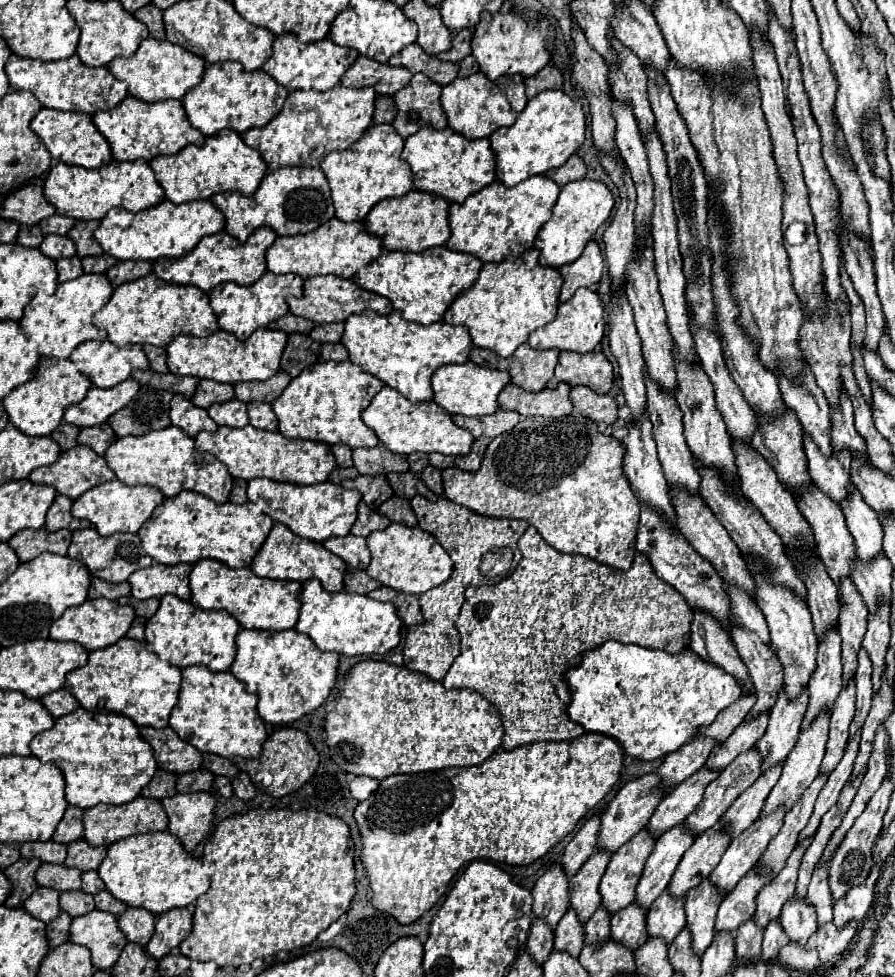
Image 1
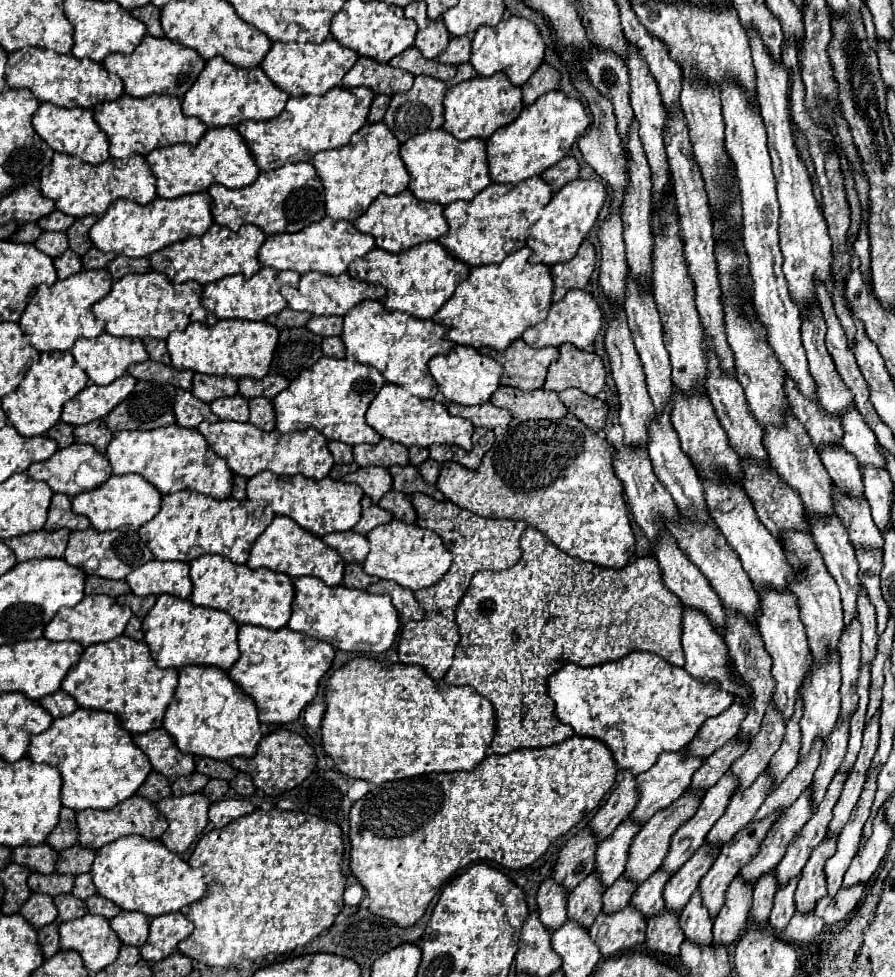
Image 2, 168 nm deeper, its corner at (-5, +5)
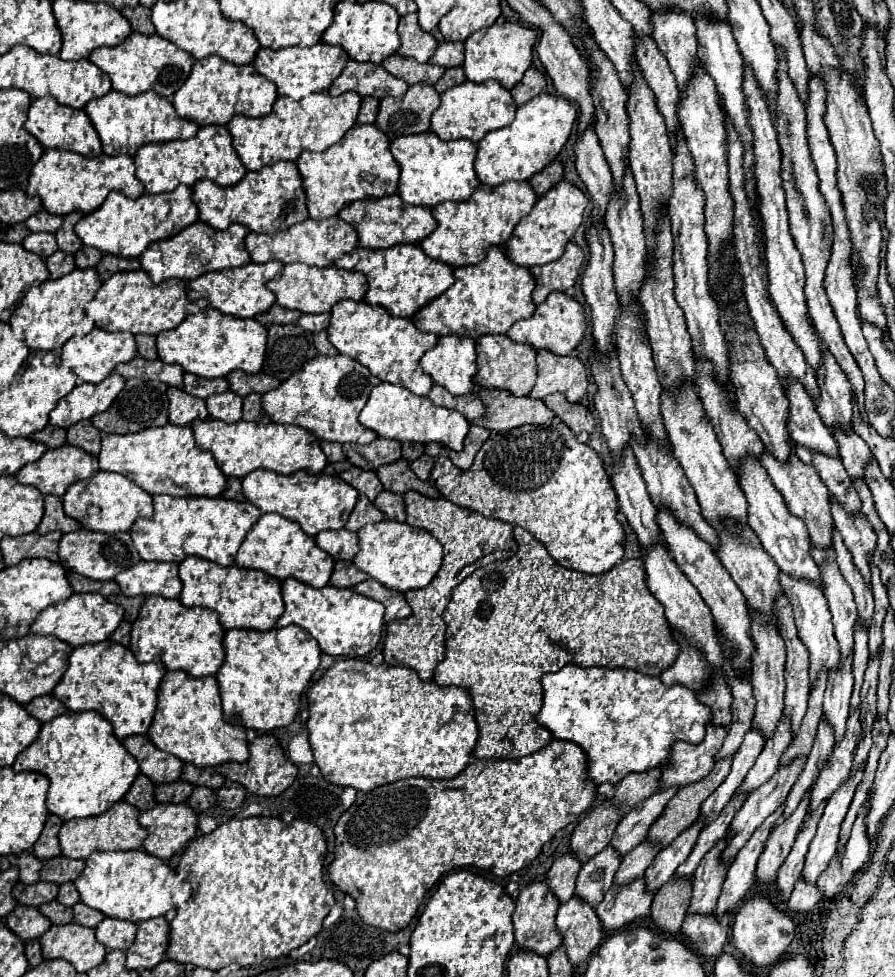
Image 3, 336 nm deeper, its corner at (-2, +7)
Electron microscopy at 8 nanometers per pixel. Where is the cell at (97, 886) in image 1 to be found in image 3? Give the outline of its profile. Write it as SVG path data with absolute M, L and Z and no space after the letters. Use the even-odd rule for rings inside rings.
M65 882L59 886L59 894L55 898L57 902L61 902L63 906L75 906L79 902L79 892L75 890L73 882Z

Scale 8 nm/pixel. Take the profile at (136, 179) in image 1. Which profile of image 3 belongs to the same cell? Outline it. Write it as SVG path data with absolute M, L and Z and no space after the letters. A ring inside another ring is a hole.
M45 150L29 174L25 194L39 196L49 214L65 216L75 210L83 214L97 210L111 190L119 190L129 198L139 198L145 192L135 176L135 162L131 156L99 154L95 158L85 158L67 150Z

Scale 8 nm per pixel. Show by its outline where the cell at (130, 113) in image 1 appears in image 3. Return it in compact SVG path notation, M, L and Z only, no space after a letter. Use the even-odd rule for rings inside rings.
M111 90L109 94L91 100L85 106L85 112L91 118L95 130L99 132L103 152L109 156L117 156L117 154L133 156L137 152L137 146L141 144L169 142L177 138L185 140L185 138L193 138L199 130L197 122L179 118L173 104L155 92L141 92L137 96L127 96Z

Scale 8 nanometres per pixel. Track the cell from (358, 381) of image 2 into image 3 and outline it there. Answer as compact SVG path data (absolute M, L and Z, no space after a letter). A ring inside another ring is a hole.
M337 354L337 356L315 356L301 370L291 374L275 390L263 394L263 410L271 416L275 424L295 424L313 432L321 440L329 442L355 442L369 444L377 434L359 424L359 410L365 406L371 390L379 380L357 360Z

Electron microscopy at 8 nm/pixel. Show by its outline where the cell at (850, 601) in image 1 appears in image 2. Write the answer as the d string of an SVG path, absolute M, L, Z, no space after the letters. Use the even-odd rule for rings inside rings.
M830 516L830 518L810 518L810 524L812 524L812 536L814 536L814 542L816 546L820 548L822 556L824 556L824 564L830 572L830 576L836 580L838 588L840 588L840 594L842 594L842 608L844 608L844 622L850 624L858 614L856 614L856 600L858 600L858 594L862 590L862 584L858 580L858 560L856 560L856 554L854 554L854 548L850 546L848 542L848 532L846 528L842 526L840 518L838 516Z

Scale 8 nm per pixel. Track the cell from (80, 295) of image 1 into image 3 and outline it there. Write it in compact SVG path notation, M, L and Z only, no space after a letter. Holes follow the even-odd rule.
M77 268L69 276L63 276L59 280L47 280L45 284L27 290L21 304L13 312L9 324L29 350L43 350L43 352L59 350L71 336L89 334L89 330L95 326L85 308L89 306L89 300L93 300L99 286L101 280L93 268L85 270Z

